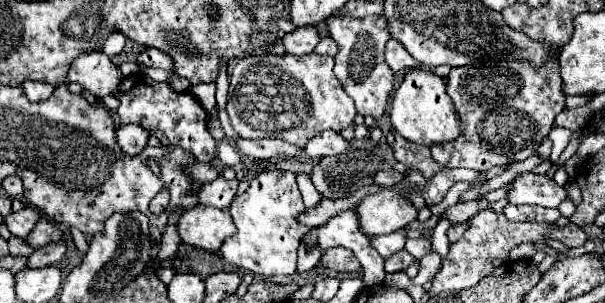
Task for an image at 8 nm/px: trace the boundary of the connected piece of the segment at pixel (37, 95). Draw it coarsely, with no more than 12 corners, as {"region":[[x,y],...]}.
{"region":[[25,81],[29,101],[45,101],[55,89],[49,83]]}

